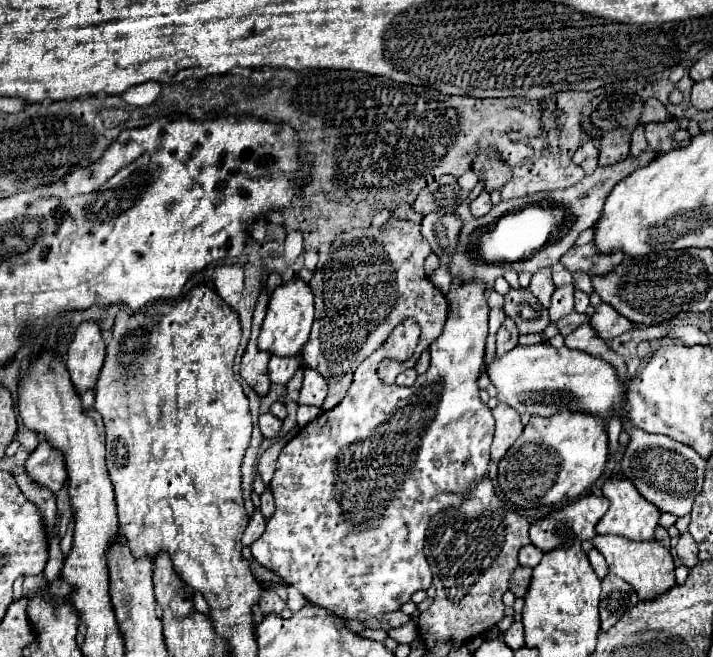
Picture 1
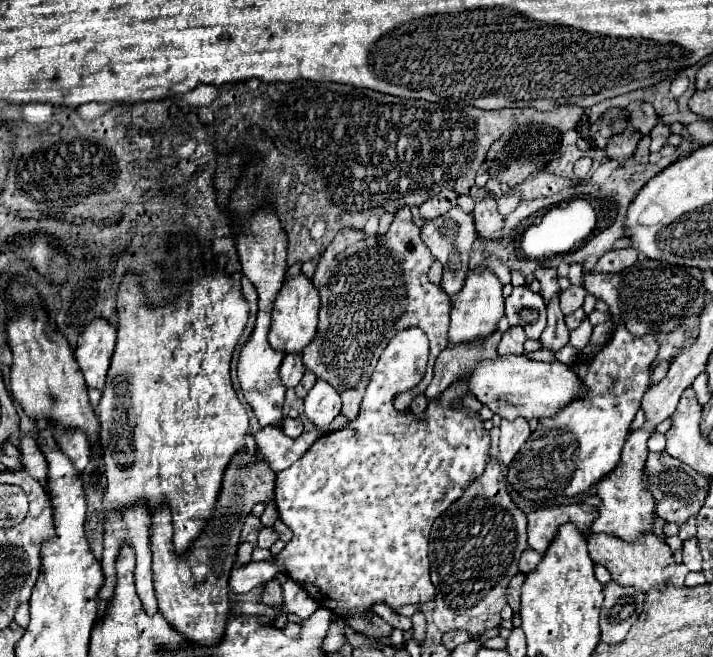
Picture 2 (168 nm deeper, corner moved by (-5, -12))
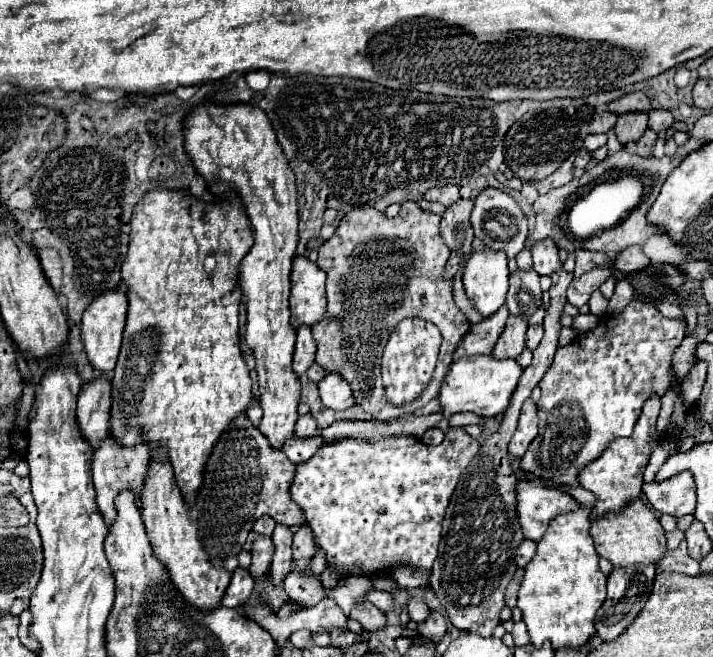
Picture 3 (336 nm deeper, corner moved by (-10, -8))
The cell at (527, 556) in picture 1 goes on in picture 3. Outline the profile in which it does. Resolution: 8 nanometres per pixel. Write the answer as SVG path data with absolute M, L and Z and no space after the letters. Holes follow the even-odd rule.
M524 540L524 542L520 544L520 548L518 548L516 564L518 564L520 568L524 568L524 566L534 558L534 554L536 554L536 542L532 542L532 540Z

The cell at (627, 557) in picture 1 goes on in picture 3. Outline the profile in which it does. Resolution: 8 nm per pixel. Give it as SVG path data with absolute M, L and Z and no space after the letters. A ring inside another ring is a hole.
M634 500L634 504L630 504L622 516L602 516L602 520L596 520L592 524L590 534L594 538L596 552L602 558L610 560L616 568L628 568L634 564L658 564L658 560L668 552L666 532L654 512L642 500Z

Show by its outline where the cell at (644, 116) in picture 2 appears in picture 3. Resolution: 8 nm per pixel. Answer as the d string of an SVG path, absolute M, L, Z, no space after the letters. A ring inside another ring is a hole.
M632 92L626 94L614 102L608 104L610 112L616 114L628 114L628 112L650 112L652 110L652 102L644 92Z

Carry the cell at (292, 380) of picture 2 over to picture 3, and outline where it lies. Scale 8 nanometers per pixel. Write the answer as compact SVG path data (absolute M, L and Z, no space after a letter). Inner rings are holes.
M298 328L292 370L298 376L302 376L310 368L310 364L314 362L314 354L316 354L316 344L314 344L314 338L310 334L310 328Z

